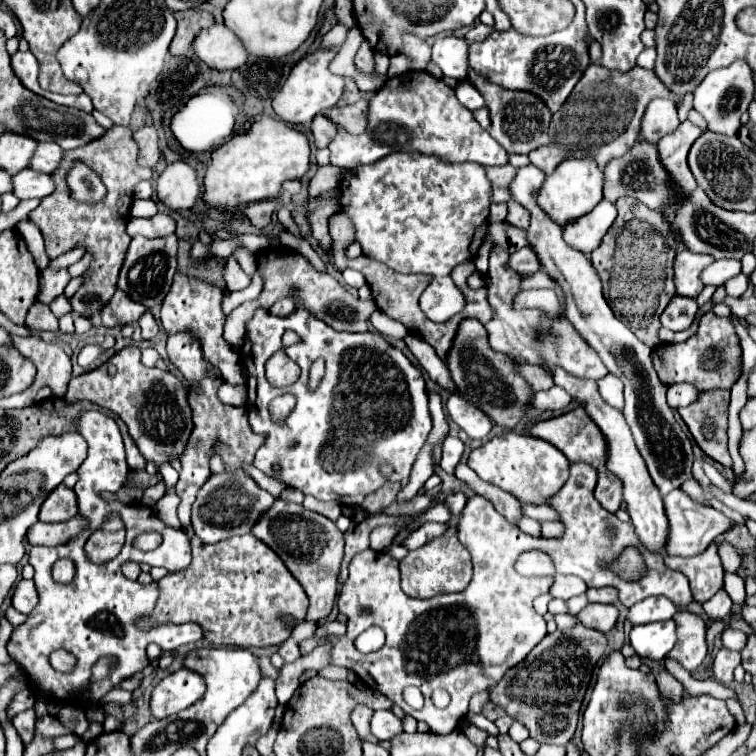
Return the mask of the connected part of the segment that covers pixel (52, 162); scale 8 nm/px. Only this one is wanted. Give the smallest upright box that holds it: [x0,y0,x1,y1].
[29,142,63,174]

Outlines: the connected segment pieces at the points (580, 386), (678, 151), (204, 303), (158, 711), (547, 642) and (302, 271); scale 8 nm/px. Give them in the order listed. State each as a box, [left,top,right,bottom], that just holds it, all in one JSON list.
[[553,366,669,552],[657,120,701,198],[161,272,247,384],[151,668,203,720],[487,620,605,746],[245,248,377,332]]

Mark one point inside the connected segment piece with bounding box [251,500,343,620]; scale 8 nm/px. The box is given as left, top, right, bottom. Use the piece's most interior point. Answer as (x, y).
(310, 545)

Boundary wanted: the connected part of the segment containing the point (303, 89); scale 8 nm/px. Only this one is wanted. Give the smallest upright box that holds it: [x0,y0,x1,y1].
[273,48,345,126]

